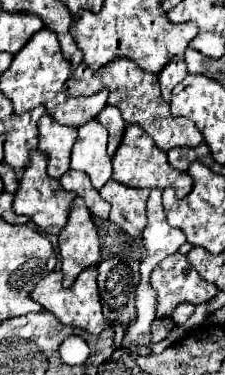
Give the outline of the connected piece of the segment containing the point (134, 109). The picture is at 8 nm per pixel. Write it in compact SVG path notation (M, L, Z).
M114 58L112 62L104 64L98 72L94 72L86 64L80 64L76 70L72 70L72 76L68 78L66 86L68 86L66 90L68 96L90 96L96 90L108 88L110 90L108 104L116 106L122 112L126 124L142 126L152 136L154 144L164 152L176 146L198 146L204 140L192 120L184 116L172 116L168 102L164 102L160 96L158 76L150 72L142 72L132 60Z

